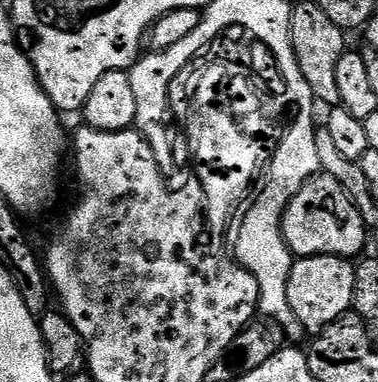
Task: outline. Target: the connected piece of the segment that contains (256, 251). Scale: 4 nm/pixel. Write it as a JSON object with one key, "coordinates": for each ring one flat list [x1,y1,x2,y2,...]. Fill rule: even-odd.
{"coordinates":[[281,19,278,22,266,22,266,24,258,25,258,33,268,42,272,42,272,50,276,50,276,54,280,54,280,63,276,66,284,66,284,74,288,74,288,82,292,82,292,90,296,90,296,98,300,98,300,111,298,120,283,131,279,144,272,150,272,161,266,166,268,175,265,176,260,191,258,189,255,191,254,197,243,215,244,223,242,223,243,218,239,223,240,254,238,253,238,261,258,280,259,313,273,318,278,325,284,326,285,336,292,341,289,343,300,344,300,341,306,338,306,331,302,323,294,316,286,296,294,255,288,249,284,239,284,209,290,204,290,200,294,200,294,196,298,196,298,192,311,178,315,178,317,174,321,173,315,143,318,122,312,119,312,113,318,109,318,106,310,92,310,84,306,84,306,76,302,76,302,68,298,68,298,60,294,56,288,26]]}

